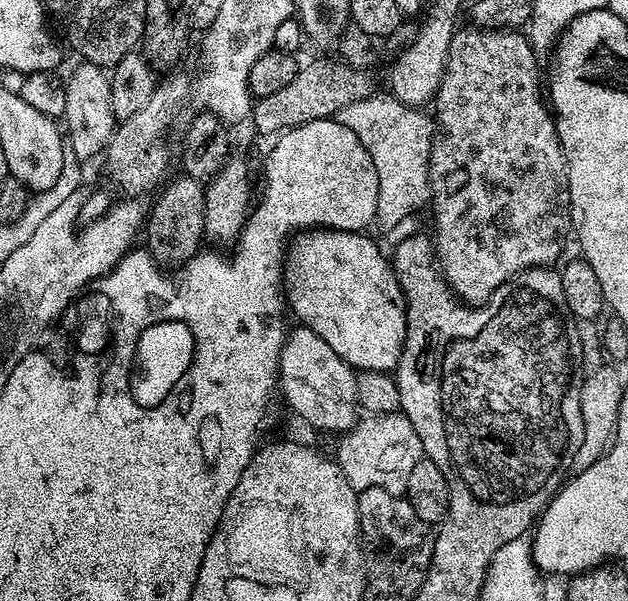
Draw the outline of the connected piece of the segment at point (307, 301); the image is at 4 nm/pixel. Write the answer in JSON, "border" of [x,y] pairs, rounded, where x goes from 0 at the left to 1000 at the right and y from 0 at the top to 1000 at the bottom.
{"border":[[[487,381],[468,386],[459,403],[454,423],[451,486],[465,526],[468,521],[479,532],[475,536],[484,546],[502,551],[502,557],[508,557],[508,564],[514,564],[514,571],[521,571],[521,577],[527,577],[527,584],[533,584],[533,591],[540,591],[540,597],[546,597],[561,614],[584,621],[619,621],[631,616],[632,601],[639,594],[639,574],[645,569],[645,493],[626,456],[621,429],[615,423],[611,428],[607,423],[605,411],[591,396],[581,393],[588,391],[575,384],[561,388],[559,384],[540,384],[538,381]]]}

